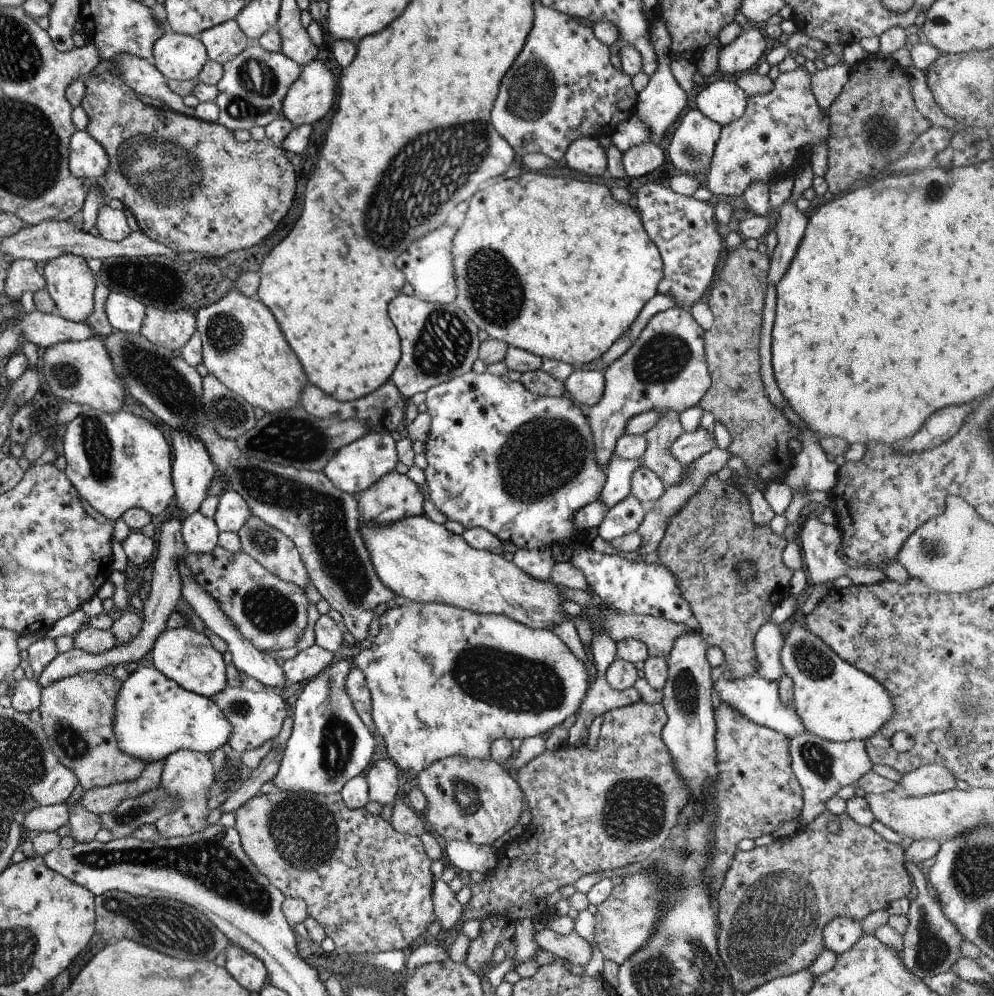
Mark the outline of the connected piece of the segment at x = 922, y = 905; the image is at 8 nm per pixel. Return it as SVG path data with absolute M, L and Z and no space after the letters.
M903 862L903 867L908 874L911 874L912 881L917 889L915 899L910 900L908 905L908 925L902 934L902 946L900 956L904 967L917 978L926 979L937 973L950 970L952 962L955 962L962 955L959 952L959 943L964 939L956 930L951 921L944 916L938 901L927 895L925 880L919 866L913 862Z

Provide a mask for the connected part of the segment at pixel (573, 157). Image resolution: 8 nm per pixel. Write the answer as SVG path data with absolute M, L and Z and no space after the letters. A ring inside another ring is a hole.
M594 137L576 138L566 148L566 166L587 176L599 176L606 169L606 152Z

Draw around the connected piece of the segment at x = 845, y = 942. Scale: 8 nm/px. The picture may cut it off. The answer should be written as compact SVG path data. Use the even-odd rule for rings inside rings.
M835 917L822 928L824 948L836 955L846 951L863 934L860 922L847 917Z

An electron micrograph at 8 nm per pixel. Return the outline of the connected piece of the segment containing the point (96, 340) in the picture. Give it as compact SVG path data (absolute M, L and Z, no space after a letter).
M93 336L81 342L64 342L48 346L39 361L41 361L43 384L57 400L74 402L78 405L87 404L92 409L107 414L121 410L127 394L100 336Z

